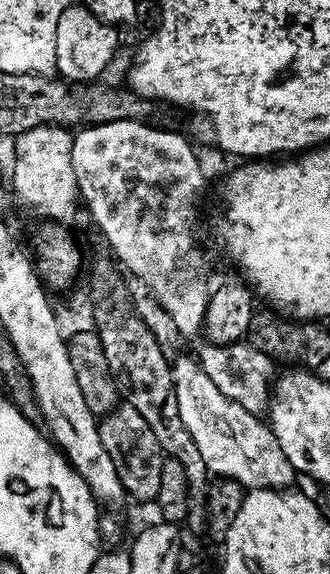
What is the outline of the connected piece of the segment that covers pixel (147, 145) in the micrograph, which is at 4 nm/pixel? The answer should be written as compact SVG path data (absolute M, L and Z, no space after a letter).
M142 121L88 125L73 136L72 162L79 200L88 204L93 223L100 228L109 247L116 249L115 260L138 280L144 281L145 287L156 296L157 303L168 312L173 327L182 336L199 338L204 328L210 285L204 282L204 257L196 246L196 220L200 217L204 173L192 150L193 142L189 141L180 133L155 129L152 123Z

